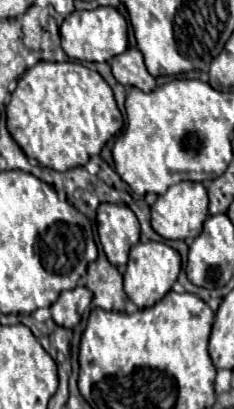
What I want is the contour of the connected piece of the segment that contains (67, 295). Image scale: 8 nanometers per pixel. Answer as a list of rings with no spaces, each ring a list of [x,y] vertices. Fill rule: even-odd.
[[[79,286],[73,290],[67,290],[60,295],[60,299],[50,307],[52,317],[58,325],[74,329],[82,318],[86,308],[92,301],[92,293],[85,287]]]

